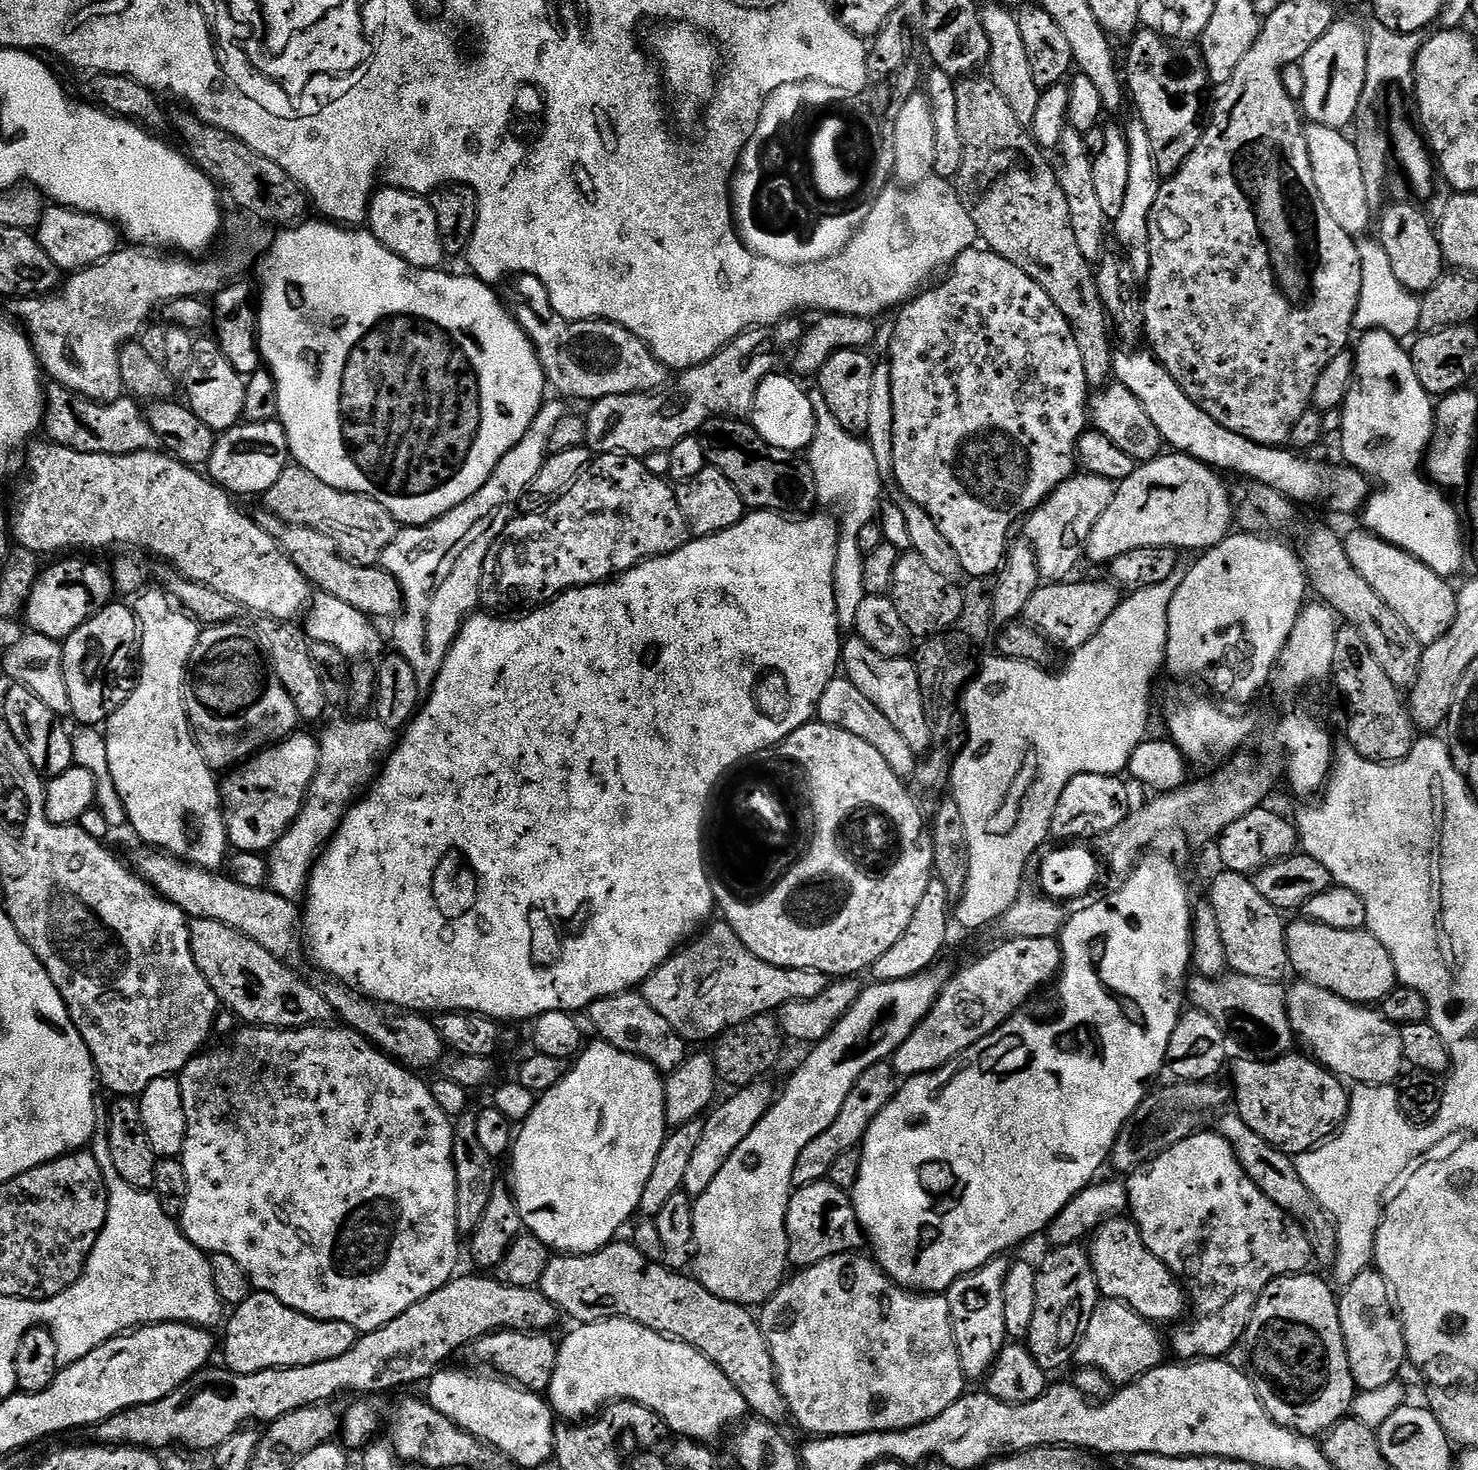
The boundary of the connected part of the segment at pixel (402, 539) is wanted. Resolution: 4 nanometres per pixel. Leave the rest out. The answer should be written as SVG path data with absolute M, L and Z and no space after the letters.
M559 399L551 400L541 404L540 413L534 418L530 430L526 430L522 442L515 444L501 458L494 474L490 474L486 486L482 486L478 494L429 524L401 527L390 546L386 546L382 567L398 582L404 595L404 607L398 620L400 625L396 628L395 651L414 666L421 693L431 692L460 627L477 611L484 564L504 533L504 527L513 519L522 494L530 482L534 482L534 474L542 470L550 455L550 434L566 413Z

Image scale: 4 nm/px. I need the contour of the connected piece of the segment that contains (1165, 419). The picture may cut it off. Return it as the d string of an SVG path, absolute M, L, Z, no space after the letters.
M1117 351L1112 357L1112 371L1115 379L1134 394L1142 402L1142 406L1160 431L1161 439L1169 444L1169 449L1184 453L1185 456L1200 460L1208 467L1223 470L1225 473L1237 472L1240 476L1245 476L1248 482L1255 482L1262 486L1270 486L1273 490L1278 490L1279 494L1286 495L1295 502L1302 500L1320 500L1325 496L1328 504L1336 512L1356 512L1363 509L1370 495L1370 481L1367 476L1362 475L1356 468L1339 466L1340 468L1323 468L1316 460L1307 460L1307 455L1297 454L1284 446L1273 446L1270 444L1259 444L1250 438L1242 438L1242 434L1234 434L1234 430L1226 430L1206 410L1202 410L1195 402L1187 396L1174 382L1174 378L1160 365L1159 360L1152 355L1151 351L1144 352L1120 352Z

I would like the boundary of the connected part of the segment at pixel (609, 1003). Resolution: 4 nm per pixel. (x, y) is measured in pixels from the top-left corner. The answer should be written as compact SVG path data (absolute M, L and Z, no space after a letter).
M639 991L598 998L587 1008L587 1016L603 1043L626 1054L642 1057L653 1064L661 1074L678 1070L678 1066L682 1066L682 1062L690 1055L689 1045L676 1033L674 1026L670 1026L670 1022L666 1022L666 1018L662 1018L662 1014L658 1014L658 1010L654 1010L654 1006L650 1006L650 1002L646 1002L646 998Z

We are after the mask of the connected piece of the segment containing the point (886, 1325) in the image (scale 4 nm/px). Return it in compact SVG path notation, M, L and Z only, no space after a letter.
M859 1251L839 1252L809 1268L801 1268L795 1274L789 1275L780 1289L769 1298L768 1303L759 1309L758 1319L764 1332L766 1342L770 1346L770 1354L776 1371L776 1384L788 1403L791 1419L797 1420L813 1437L853 1436L867 1432L901 1432L924 1424L928 1420L938 1418L942 1410L946 1410L960 1397L965 1395L966 1381L962 1362L958 1358L958 1346L952 1337L952 1319L947 1295L921 1294L911 1288L895 1284L880 1268L871 1255L859 1256Z

